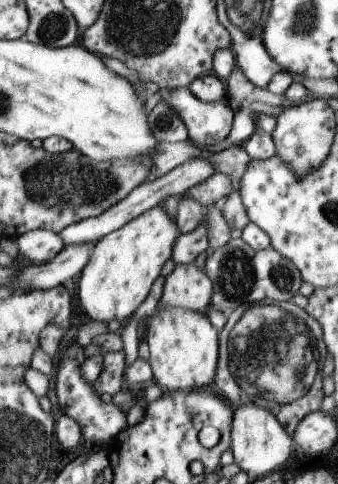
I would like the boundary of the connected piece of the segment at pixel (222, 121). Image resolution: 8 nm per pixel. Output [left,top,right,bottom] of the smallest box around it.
[159,87,235,150]

